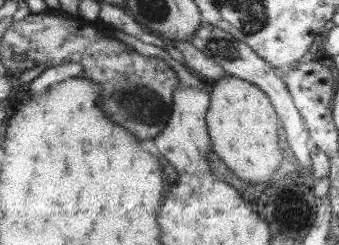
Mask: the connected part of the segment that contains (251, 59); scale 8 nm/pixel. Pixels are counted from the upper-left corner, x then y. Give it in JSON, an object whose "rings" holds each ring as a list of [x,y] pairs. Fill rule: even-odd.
{"rings":[[[202,22],[202,25],[194,31],[194,35],[192,35],[191,38],[191,43],[196,49],[210,58],[210,60],[216,62],[216,64],[226,72],[226,75],[237,78],[238,80],[250,82],[253,86],[256,86],[259,90],[265,92],[265,95],[273,104],[277,118],[281,119],[282,127],[286,133],[285,137],[288,142],[288,147],[296,159],[295,163],[300,167],[311,167],[309,158],[310,152],[306,149],[306,141],[309,137],[307,126],[299,116],[299,113],[293,104],[286,83],[282,82],[282,80],[280,80],[274,73],[274,67],[271,67],[268,63],[264,62],[264,60],[248,47],[247,44],[234,39],[228,32],[209,25],[208,23]]]}

